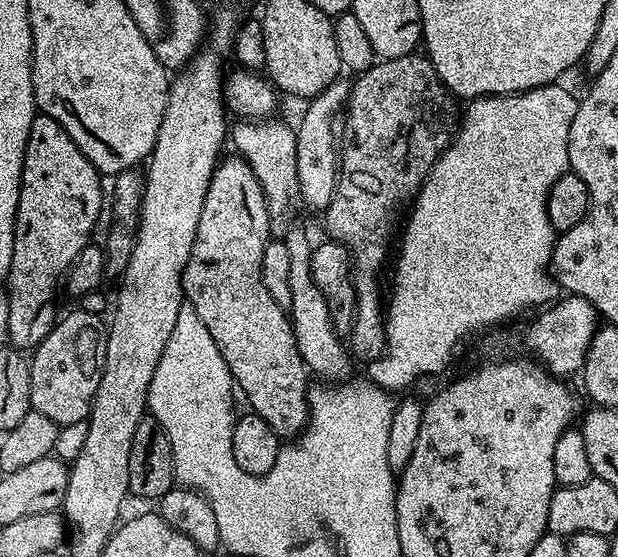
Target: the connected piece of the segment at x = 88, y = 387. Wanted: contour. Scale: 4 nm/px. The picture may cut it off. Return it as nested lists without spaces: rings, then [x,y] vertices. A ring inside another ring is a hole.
[[[70,311],[63,319],[61,316],[48,333],[48,337],[44,337],[44,341],[40,341],[29,356],[31,408],[44,413],[44,417],[61,426],[89,419],[96,389],[100,389],[100,377],[104,373],[107,334],[108,327],[104,319],[102,323],[101,317],[90,311]]]

